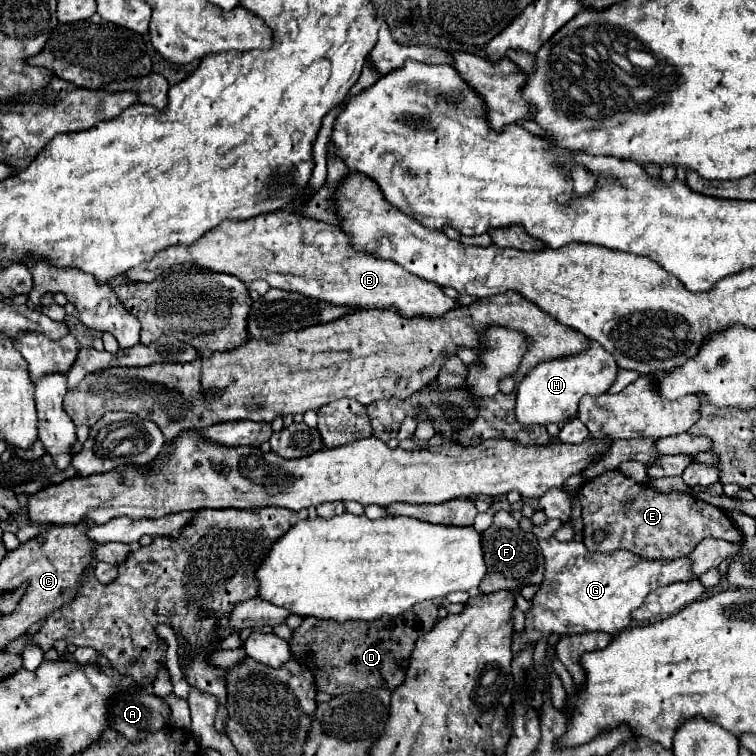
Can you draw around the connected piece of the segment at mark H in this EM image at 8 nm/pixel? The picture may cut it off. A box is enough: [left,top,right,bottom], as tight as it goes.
[516,341,618,425]

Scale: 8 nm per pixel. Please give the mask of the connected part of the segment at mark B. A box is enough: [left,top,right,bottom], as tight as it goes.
[128,211,454,317]

